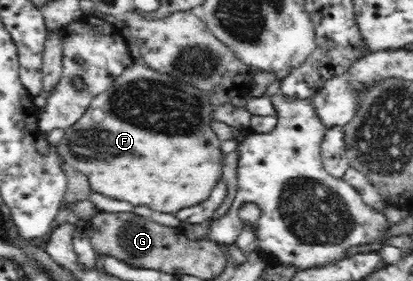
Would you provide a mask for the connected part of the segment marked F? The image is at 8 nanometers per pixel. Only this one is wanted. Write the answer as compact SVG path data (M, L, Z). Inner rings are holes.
M137 62L92 99L81 120L66 130L58 150L64 162L88 177L91 191L175 215L182 208L204 202L222 178L222 142L210 127L214 108L207 104L206 93Z

